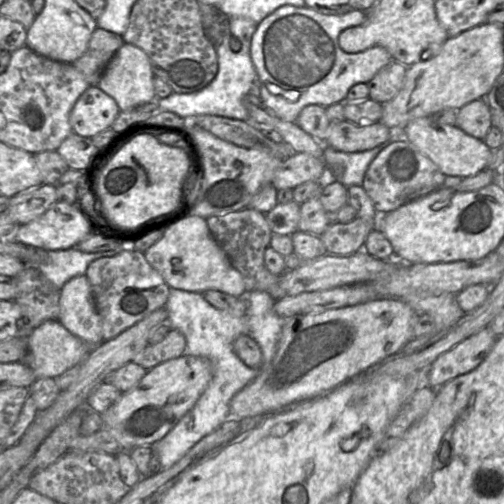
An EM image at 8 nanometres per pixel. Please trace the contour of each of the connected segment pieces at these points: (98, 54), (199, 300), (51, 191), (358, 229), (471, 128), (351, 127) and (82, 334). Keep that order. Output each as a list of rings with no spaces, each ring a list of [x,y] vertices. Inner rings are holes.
[[[97,27],[86,52],[73,65],[83,74],[90,86],[96,86],[107,65],[123,44],[121,35]]]
[[[170,288],[167,303],[168,324],[181,331],[186,338],[185,355],[199,356],[212,365],[212,379],[195,405],[158,442],[150,447],[157,453],[161,470],[171,468],[203,437],[211,434],[230,418],[230,401],[233,396],[254,380],[260,368],[248,367],[233,350],[233,342],[240,335],[251,336],[259,345],[263,364],[273,359],[282,333],[283,319],[274,311],[276,300],[267,292],[247,292],[245,316],[234,316],[219,310],[205,300],[202,293]]]
[[[41,184],[10,197],[4,212],[20,225],[27,224],[43,215],[57,202],[57,192],[53,184]]]
[[[356,218],[347,224],[332,221],[320,238],[327,254],[344,256],[364,250],[366,237],[374,229],[374,219]]]
[[[476,99],[458,109],[456,126],[483,140],[492,126],[491,109],[486,99]]]
[[[344,120],[330,123],[324,144],[342,152],[360,152],[380,146],[391,137],[392,130],[380,121],[352,123]]]
[[[86,275],[71,278],[61,288],[58,321],[91,348],[103,342],[100,316]]]

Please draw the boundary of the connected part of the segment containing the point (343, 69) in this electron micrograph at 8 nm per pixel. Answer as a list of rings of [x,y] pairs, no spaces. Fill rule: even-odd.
[[[284,5],[275,10],[273,13],[269,14],[265,17],[260,23],[258,23],[255,33],[253,34],[251,40],[251,48],[250,55],[257,72],[258,78],[261,82],[260,88],[260,99],[263,106],[270,111],[272,114],[277,116],[278,118],[287,121],[287,122],[296,122],[300,112],[304,107],[308,105],[321,105],[323,107],[328,107],[335,103],[343,103],[346,100],[347,93],[349,89],[358,83],[368,83],[376,73],[390,63],[393,59],[391,54],[382,46],[373,46],[364,51],[357,53],[347,53],[342,50],[339,46],[339,35],[340,33],[353,26],[362,25],[367,19],[367,13],[365,11],[359,9],[352,9],[347,13],[341,15],[331,15],[331,14],[323,14],[314,9],[311,9],[307,6],[304,7],[296,7],[292,5]]]

